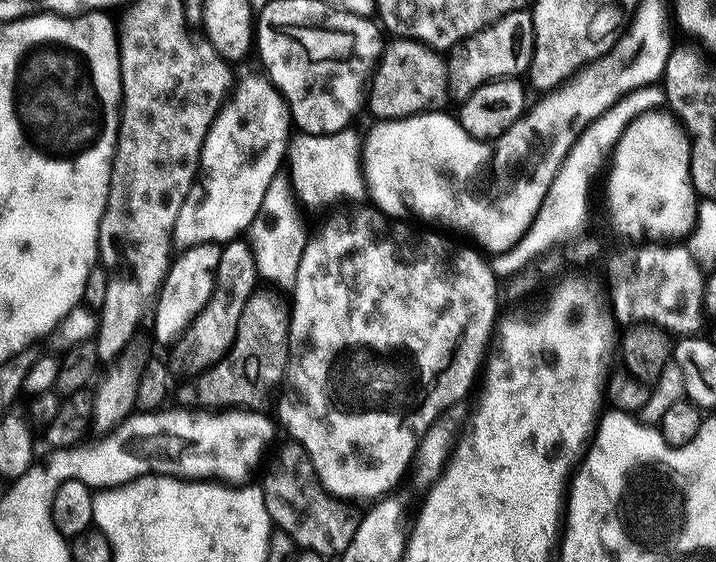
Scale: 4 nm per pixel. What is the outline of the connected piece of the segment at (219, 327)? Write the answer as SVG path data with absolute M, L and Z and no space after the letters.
M247 239L229 240L221 247L220 265L216 271L216 289L212 291L210 302L206 302L202 311L193 318L190 331L175 341L177 344L172 352L170 367L177 377L195 378L228 353L236 337L242 310L246 310L246 302L258 288L256 260L251 243Z

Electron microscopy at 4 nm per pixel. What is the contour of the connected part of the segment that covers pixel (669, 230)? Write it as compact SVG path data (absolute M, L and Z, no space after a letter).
M656 111L643 112L630 122L630 126L626 126L610 153L610 167L607 169L608 185L604 188L604 196L608 199L608 216L617 228L615 231L621 237L629 236L632 242L640 242L645 238L652 242L676 242L687 237L696 222L698 193L692 185L690 174L691 139L681 121L671 111Z

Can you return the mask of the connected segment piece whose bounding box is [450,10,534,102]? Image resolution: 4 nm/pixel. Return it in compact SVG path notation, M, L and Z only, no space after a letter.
M528 10L511 12L502 18L498 18L490 26L486 26L478 34L471 36L466 41L468 48L468 57L461 62L460 65L455 65L454 71L450 76L450 92L454 97L457 96L457 101L464 101L470 94L474 94L474 90L478 90L483 84L488 84L491 80L506 80L509 78L519 77L521 74L527 73L528 68L532 64L532 47L534 46L534 34L532 33L532 13Z

